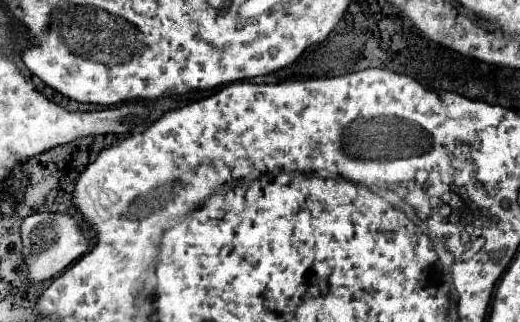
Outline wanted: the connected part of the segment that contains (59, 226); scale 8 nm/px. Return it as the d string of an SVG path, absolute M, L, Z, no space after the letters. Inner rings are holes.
M36 213L24 219L20 227L22 245L24 245L24 263L28 265L28 281L42 283L58 273L62 273L68 265L72 265L82 253L88 251L90 233L82 229L70 215L60 213Z

